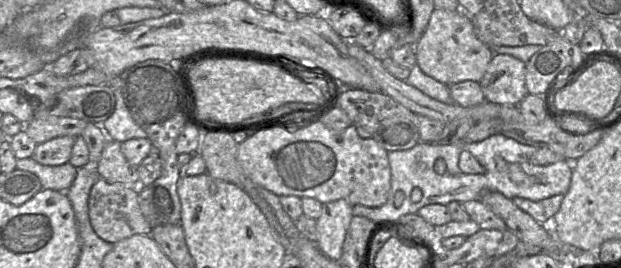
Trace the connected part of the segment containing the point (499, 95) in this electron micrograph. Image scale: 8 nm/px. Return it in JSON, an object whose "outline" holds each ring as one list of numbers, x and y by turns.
{"outline":[[494,54,479,81,486,101,499,105,518,105,528,94,526,63,506,54]]}

